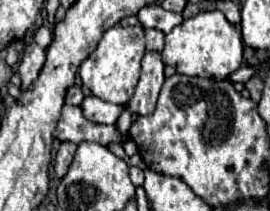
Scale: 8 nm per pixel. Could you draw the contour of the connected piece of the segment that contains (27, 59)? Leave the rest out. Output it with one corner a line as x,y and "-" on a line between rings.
28,41
24,51
22,51
20,65
18,65
18,75
22,79
22,89
26,89
38,77
42,65
44,65
44,59
46,59
44,49
38,43

